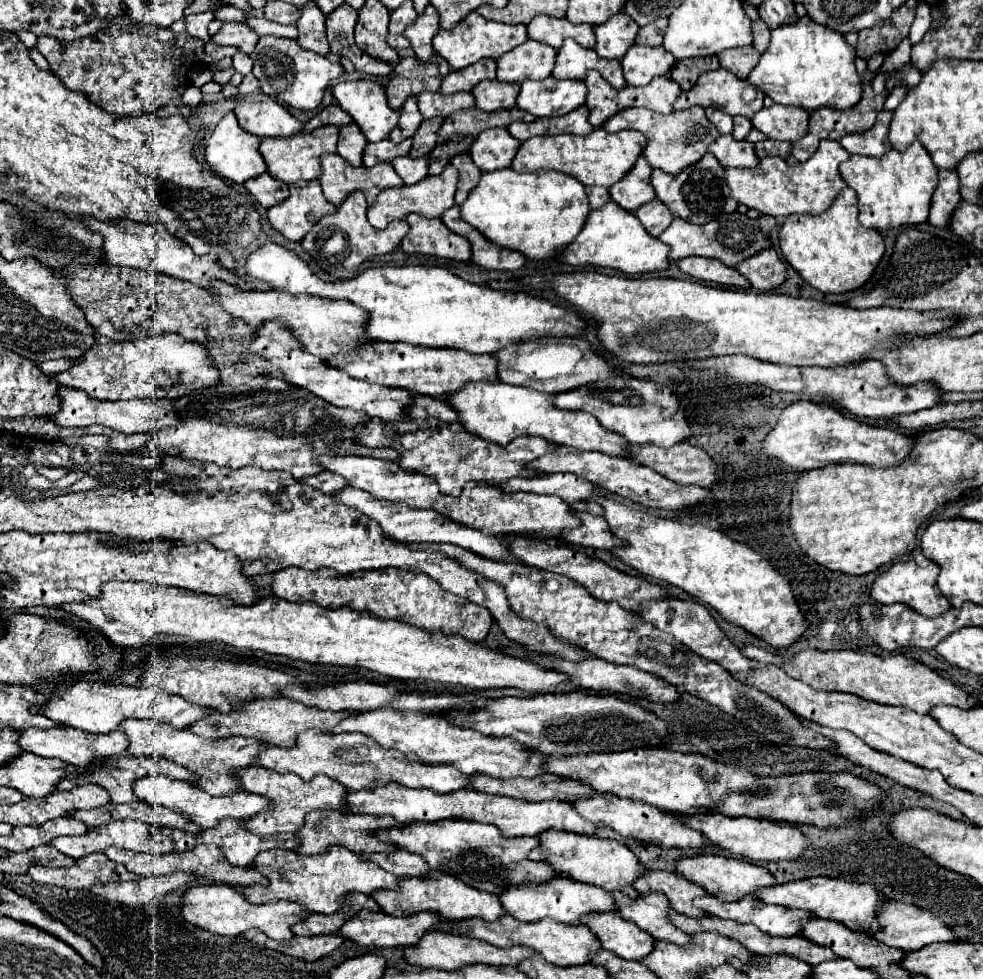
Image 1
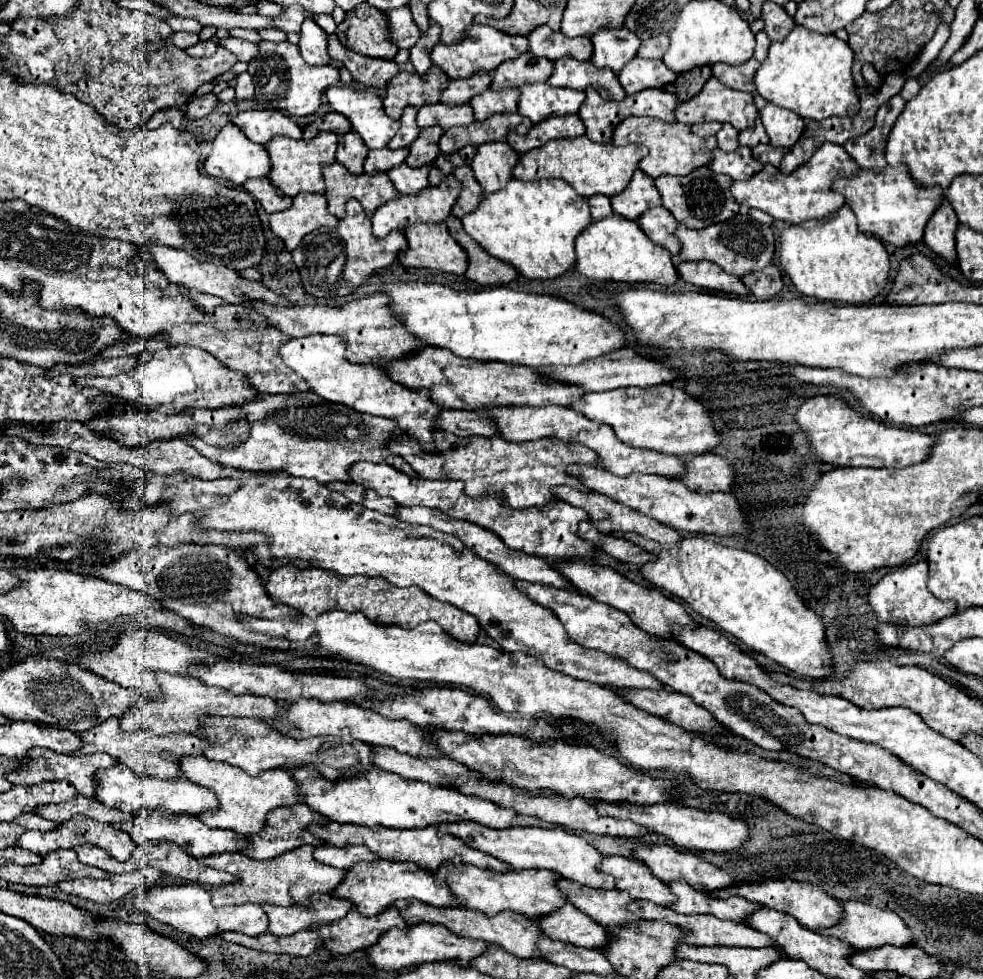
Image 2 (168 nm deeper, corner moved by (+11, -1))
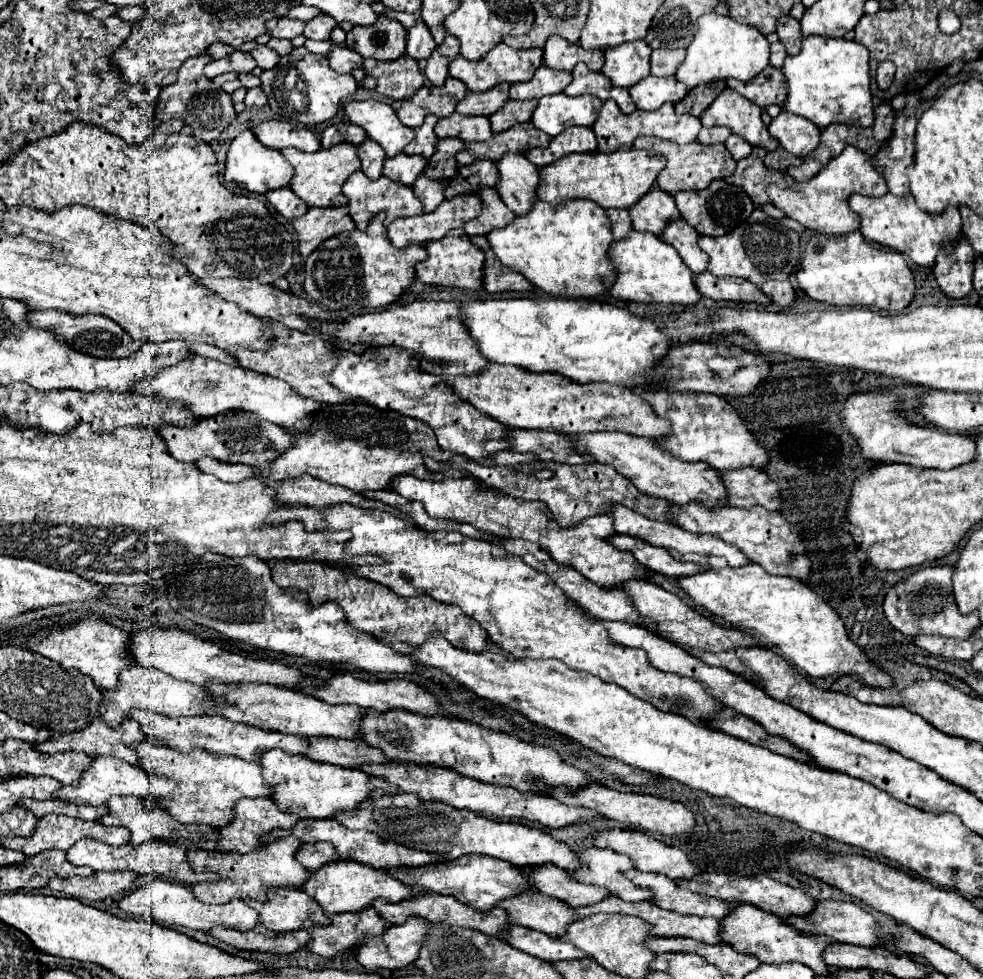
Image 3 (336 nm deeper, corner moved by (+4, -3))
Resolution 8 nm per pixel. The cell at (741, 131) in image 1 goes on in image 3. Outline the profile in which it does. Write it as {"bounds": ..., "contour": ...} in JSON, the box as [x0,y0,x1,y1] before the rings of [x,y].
{"bounds":[724,134,752,160],"contour":[[[732,134],[724,144],[726,144],[726,148],[728,148],[728,152],[732,154],[734,160],[742,160],[752,152],[752,146],[744,138],[740,138],[736,134]]]}

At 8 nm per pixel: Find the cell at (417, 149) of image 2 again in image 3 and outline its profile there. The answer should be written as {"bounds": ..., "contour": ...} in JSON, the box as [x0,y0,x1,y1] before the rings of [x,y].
{"bounds":[424,140,464,180],"contour":[[[440,140],[436,146],[436,156],[428,160],[428,168],[424,170],[424,176],[430,180],[452,180],[458,174],[456,154],[464,150],[462,140]]]}

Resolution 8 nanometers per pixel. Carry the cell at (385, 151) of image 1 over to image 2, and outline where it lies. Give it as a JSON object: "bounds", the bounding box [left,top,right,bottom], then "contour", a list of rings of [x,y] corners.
{"bounds":[365,148,409,172],"contour":[[[379,148],[379,150],[369,150],[367,158],[365,158],[365,172],[387,172],[389,168],[401,164],[407,158],[409,150],[407,148],[399,148],[399,150],[391,150],[391,148]]]}

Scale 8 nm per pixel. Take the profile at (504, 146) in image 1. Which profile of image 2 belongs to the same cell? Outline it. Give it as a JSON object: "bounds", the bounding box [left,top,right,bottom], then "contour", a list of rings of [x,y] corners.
{"bounds":[471,142,519,192],"contour":[[[485,142],[477,146],[471,160],[471,170],[485,192],[501,190],[511,178],[511,170],[517,164],[519,154],[505,142]]]}

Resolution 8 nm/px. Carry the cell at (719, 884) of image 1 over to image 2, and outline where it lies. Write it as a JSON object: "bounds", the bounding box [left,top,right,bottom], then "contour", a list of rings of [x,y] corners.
{"bounds":[635,846,735,892],"contour":[[[639,846],[635,856],[645,862],[651,872],[665,884],[685,880],[699,892],[715,892],[731,886],[735,880],[711,862],[691,852],[679,852],[671,846]]]}

